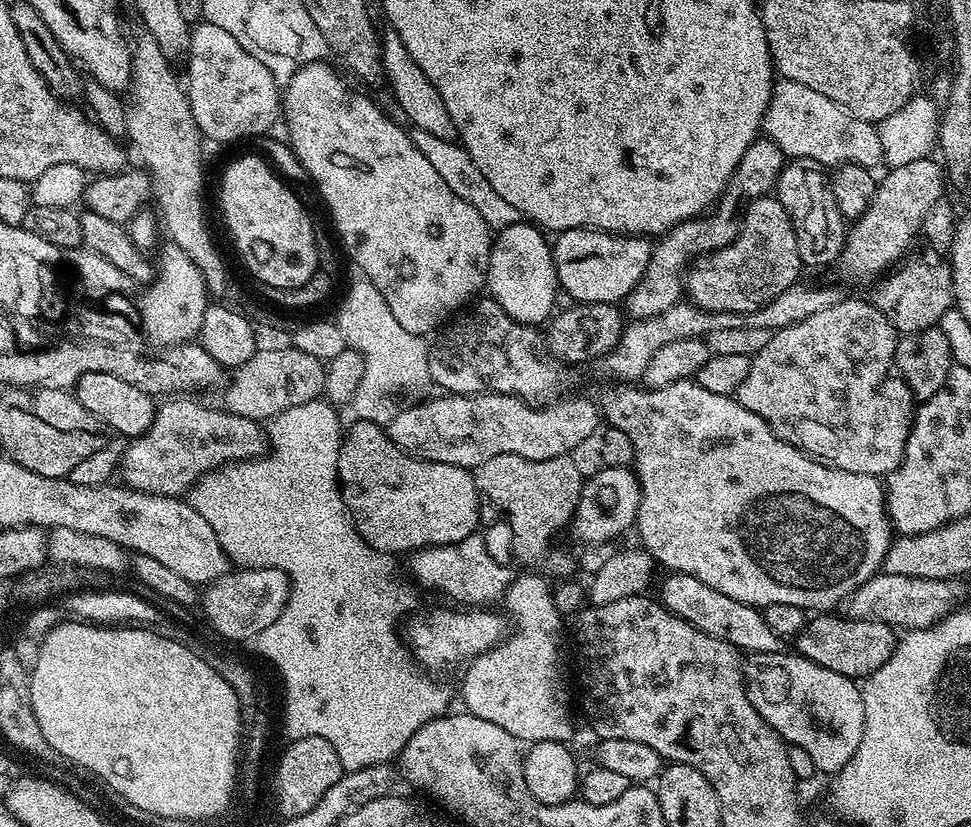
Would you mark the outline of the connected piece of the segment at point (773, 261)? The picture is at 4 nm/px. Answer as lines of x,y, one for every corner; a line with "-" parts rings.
769,194
758,198
744,211
744,224
730,246
707,253
686,273
686,296
707,312
756,312
782,290
801,279
800,247
792,220
782,202

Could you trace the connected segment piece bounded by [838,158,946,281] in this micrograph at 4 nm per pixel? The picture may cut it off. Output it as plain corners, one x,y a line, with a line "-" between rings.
933,160
906,162
906,166
888,168
885,176
879,177
870,206
847,229
844,237
838,267
846,279
875,281
905,259
904,251
911,246
915,236
921,235
924,219
931,214
935,204
941,203
940,191
946,188
946,173

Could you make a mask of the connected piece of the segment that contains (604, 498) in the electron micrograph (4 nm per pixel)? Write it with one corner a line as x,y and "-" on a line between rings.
601,467
599,471
585,479
584,489
570,525
570,532
573,532
584,546
615,541
616,536
622,535
627,528
629,531
636,523
638,506
642,502
640,479
631,467

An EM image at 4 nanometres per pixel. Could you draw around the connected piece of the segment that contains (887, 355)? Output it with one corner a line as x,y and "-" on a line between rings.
841,298
838,303
826,306
826,310
818,310
818,314
810,314
810,318
802,318
802,322
798,322
794,326
775,329
770,342
766,342
766,346
762,346
762,350
758,350
758,354
752,357
750,374
746,374
742,386
738,386
734,399
742,406
746,406
746,410
758,414
758,418
765,420
772,433
782,442
802,449
809,456
819,460
821,464
829,464
831,468
846,470
850,474
866,474
867,476
886,478
900,465
904,457
908,435
912,430
914,397
904,379
894,371
898,339
896,329
876,308
875,304
867,299
864,300

